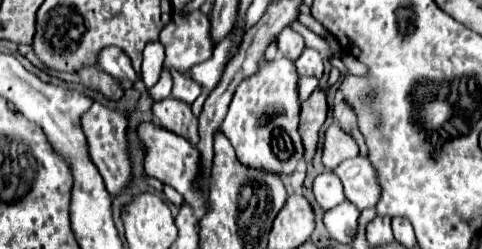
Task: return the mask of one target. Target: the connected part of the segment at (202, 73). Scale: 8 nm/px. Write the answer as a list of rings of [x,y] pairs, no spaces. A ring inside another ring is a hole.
[[[226,36],[224,42],[220,42],[214,48],[214,54],[212,54],[212,58],[208,62],[200,62],[200,66],[192,66],[192,70],[186,70],[184,76],[196,80],[200,86],[204,86],[208,90],[214,90],[214,86],[222,78],[226,62],[230,60],[230,54],[228,54],[230,48],[232,48],[232,38]]]

